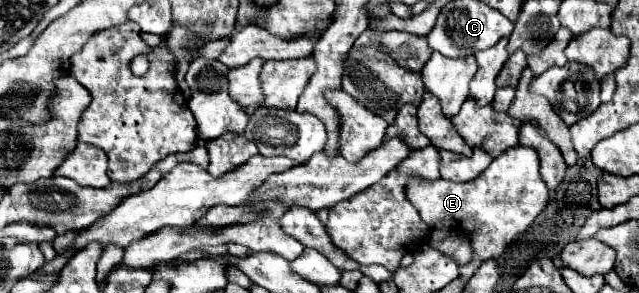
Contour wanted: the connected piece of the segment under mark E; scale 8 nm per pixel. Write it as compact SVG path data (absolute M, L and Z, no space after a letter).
M516 145L496 157L480 177L468 183L442 177L436 181L412 177L406 185L406 197L418 209L428 227L464 231L476 251L474 261L484 261L498 259L502 251L530 227L548 203L548 187L540 175L538 153L532 147Z

